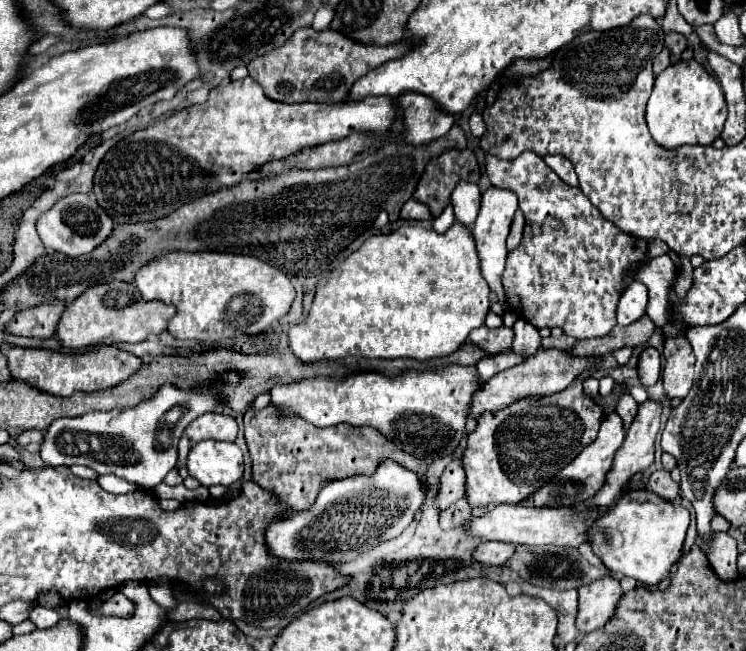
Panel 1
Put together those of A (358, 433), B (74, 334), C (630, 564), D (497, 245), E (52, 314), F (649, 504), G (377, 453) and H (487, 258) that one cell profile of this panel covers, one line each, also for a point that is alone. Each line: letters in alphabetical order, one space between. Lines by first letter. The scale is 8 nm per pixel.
A G
B
C F
D H
E

